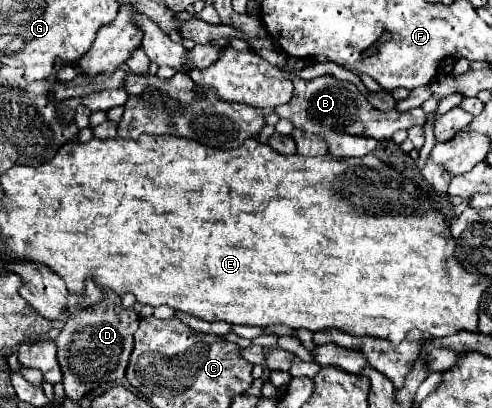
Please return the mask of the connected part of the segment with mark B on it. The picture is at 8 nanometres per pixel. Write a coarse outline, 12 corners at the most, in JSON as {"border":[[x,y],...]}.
{"border":[[296,78],[274,112],[316,136],[390,140],[422,108],[380,112],[352,82]]}

